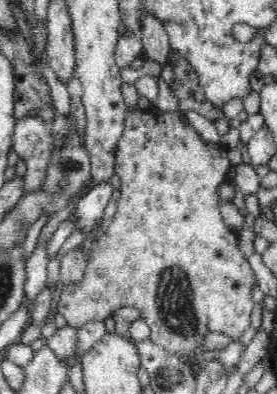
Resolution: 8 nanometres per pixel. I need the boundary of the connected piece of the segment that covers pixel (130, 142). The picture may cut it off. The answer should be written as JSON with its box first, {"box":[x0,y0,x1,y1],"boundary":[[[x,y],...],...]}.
{"box":[57,110,257,367],"boundary":[[[148,110],[148,112],[128,112],[124,114],[124,132],[122,140],[118,140],[118,148],[115,154],[115,172],[120,176],[120,194],[116,202],[116,212],[113,215],[107,231],[92,241],[90,250],[87,253],[86,270],[84,278],[77,283],[64,285],[60,289],[61,295],[57,302],[57,310],[65,317],[68,325],[79,329],[83,324],[90,321],[103,321],[109,316],[112,317],[115,311],[122,306],[133,306],[141,312],[141,318],[150,328],[150,336],[154,344],[160,345],[168,352],[174,353],[190,367],[200,366],[192,359],[192,354],[202,352],[202,340],[210,332],[222,332],[226,336],[238,339],[245,330],[250,328],[250,314],[254,310],[254,300],[252,299],[252,288],[256,286],[257,280],[254,275],[252,265],[246,259],[245,254],[240,250],[239,238],[235,230],[226,226],[220,210],[220,199],[218,199],[218,186],[228,178],[231,170],[231,162],[222,146],[208,144],[202,140],[202,136],[192,130],[190,126],[184,126],[178,118],[180,113],[177,111],[160,112],[160,110]]]}

